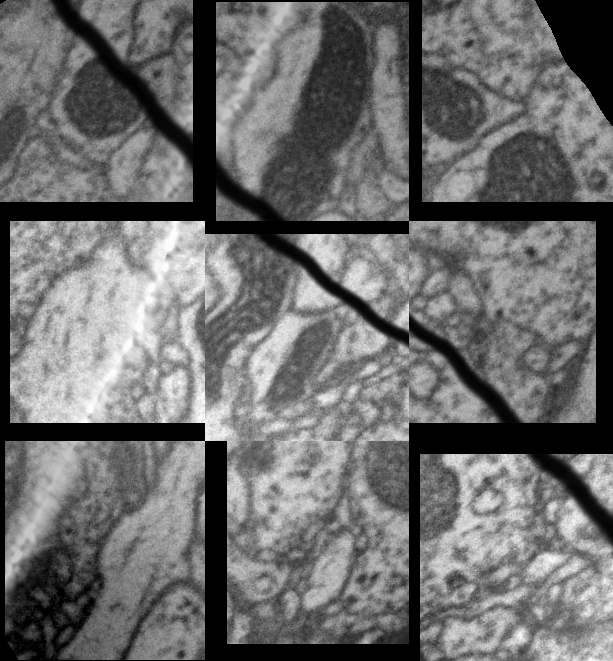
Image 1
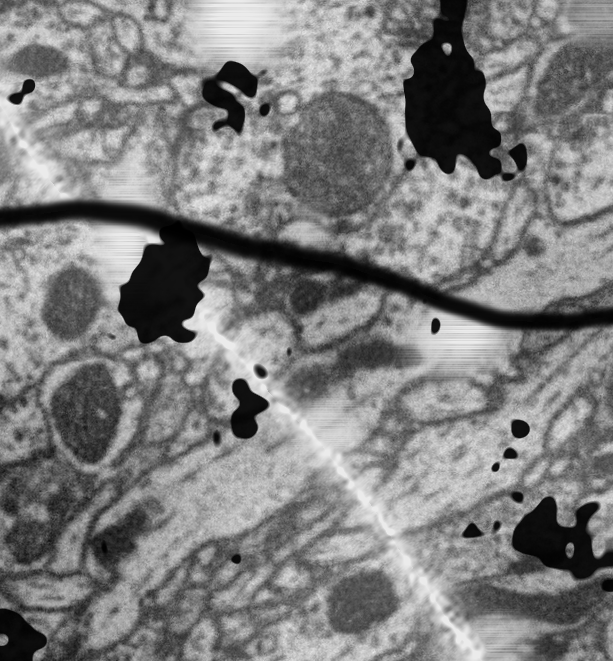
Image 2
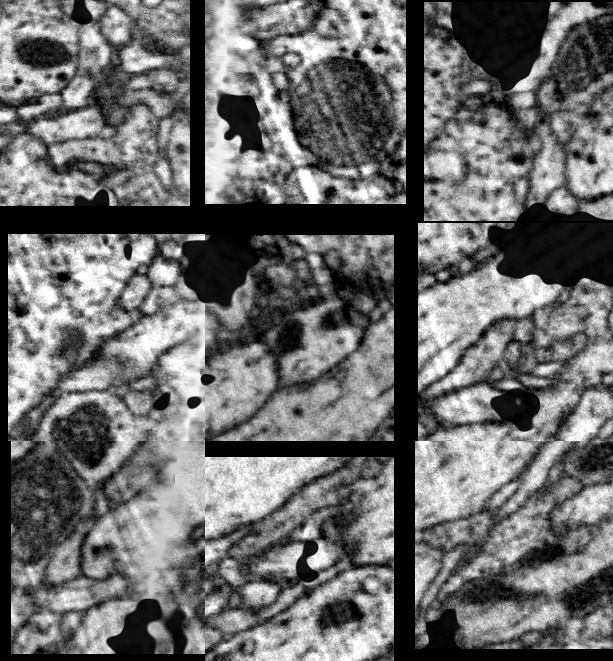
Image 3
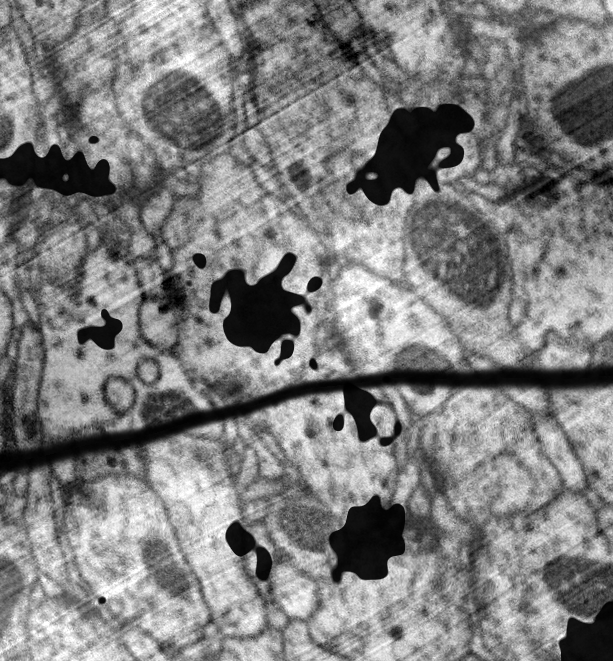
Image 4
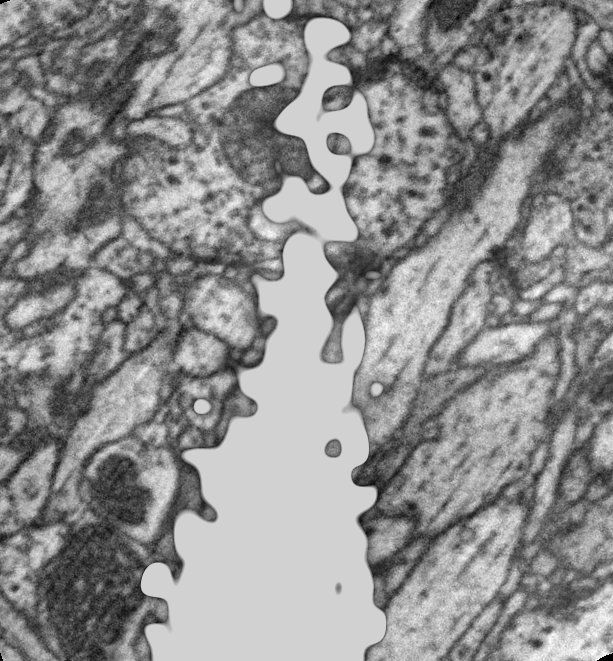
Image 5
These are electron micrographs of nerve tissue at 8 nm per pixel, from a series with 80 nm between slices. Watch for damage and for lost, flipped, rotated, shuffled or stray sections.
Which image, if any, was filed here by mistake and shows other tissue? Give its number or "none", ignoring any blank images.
4

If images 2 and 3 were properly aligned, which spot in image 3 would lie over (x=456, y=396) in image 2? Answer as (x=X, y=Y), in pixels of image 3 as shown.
(x=469, y=403)

